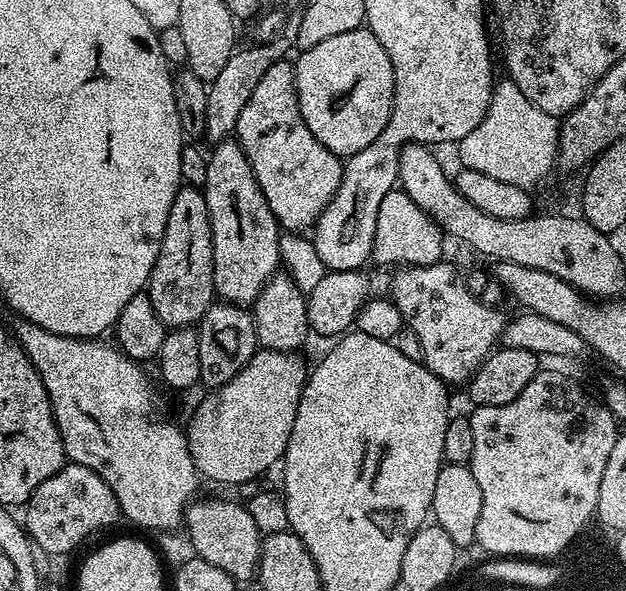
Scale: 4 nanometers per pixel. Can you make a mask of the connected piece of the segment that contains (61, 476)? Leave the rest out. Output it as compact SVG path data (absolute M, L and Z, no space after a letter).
M71 462L65 463L58 474L46 478L46 482L42 482L38 490L34 490L23 512L22 524L29 541L48 553L49 557L72 554L87 536L110 527L122 516L118 498L114 490L106 486L104 479L94 474L94 470Z

